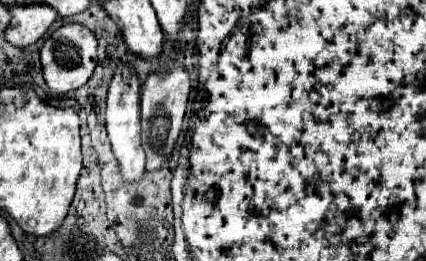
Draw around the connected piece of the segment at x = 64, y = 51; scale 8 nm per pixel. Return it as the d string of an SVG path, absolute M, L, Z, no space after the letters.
M65 25L59 27L43 45L43 77L45 83L54 95L64 95L71 89L83 87L89 77L93 75L93 69L97 65L97 39L95 35L83 27L83 25Z

